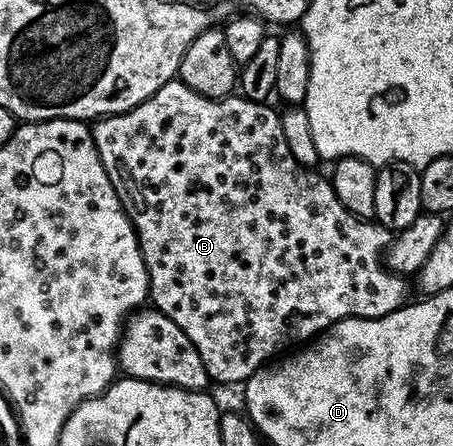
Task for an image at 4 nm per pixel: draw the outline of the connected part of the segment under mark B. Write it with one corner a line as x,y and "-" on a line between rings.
175,77
163,84
154,95
147,97
147,101
135,105
135,109
118,115
106,115
96,120
91,127
99,161
103,161
103,169
107,169
107,177
137,234
143,265
149,274
149,299
152,306
175,321
183,333
187,333
187,341
199,349
199,357
203,357
203,365
214,384
244,384
250,375
272,360
269,359
272,355
280,356
320,336
321,332
344,319
383,317
405,306
410,298
409,287
405,284
408,282
389,270
383,262
391,242
390,231
381,223
351,214
339,197
335,197
333,184
326,176
324,179
316,175
316,170
295,161
287,145
287,137
283,137
280,114
276,110
273,112
269,106
268,102
256,103
240,93
230,93
222,99
208,99

